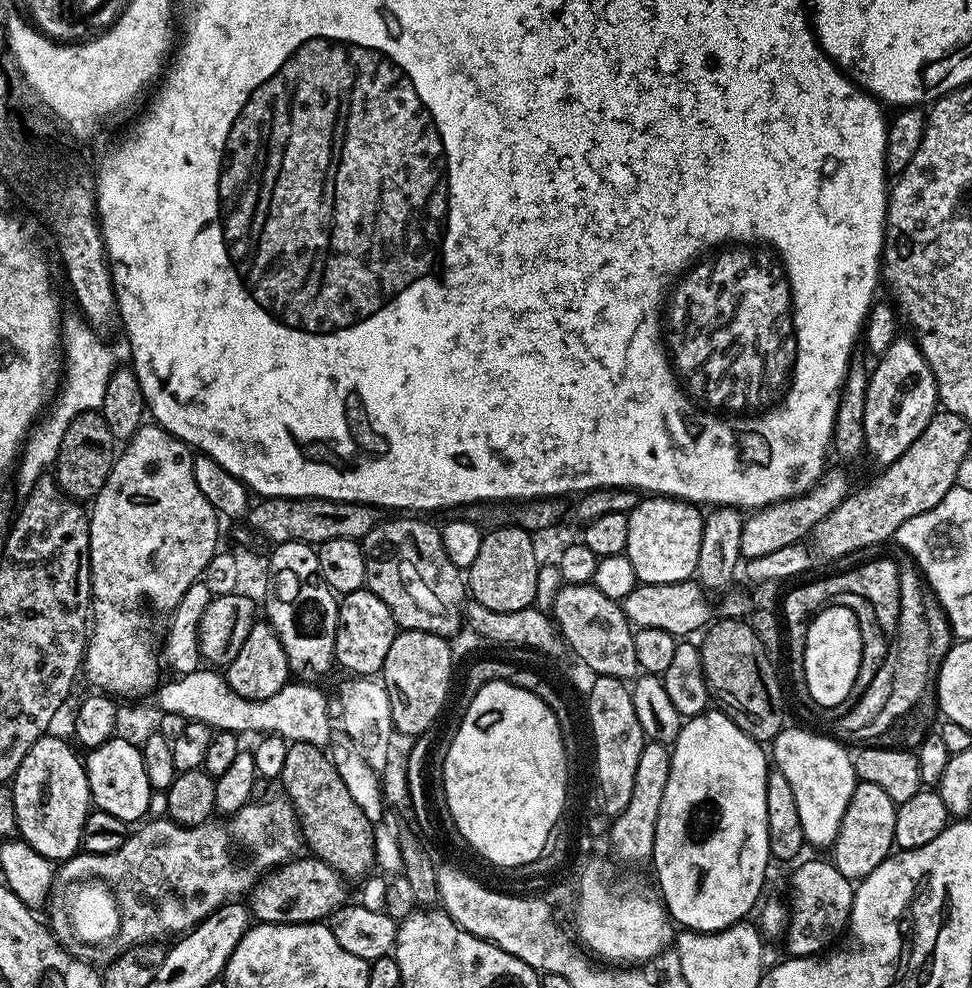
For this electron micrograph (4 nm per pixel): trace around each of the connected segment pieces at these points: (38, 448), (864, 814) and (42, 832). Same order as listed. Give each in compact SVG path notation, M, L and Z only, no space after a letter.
M74 314L62 324L62 360L66 367L62 372L62 387L51 405L52 416L45 415L33 427L26 445L22 450L18 467L14 472L16 488L21 497L27 497L34 486L55 465L58 450L62 446L62 434L66 434L66 426L83 412L94 412L103 406L107 383L118 369L116 356L108 344L103 344L98 333L90 327L80 314Z
M857 783L854 794L850 794L850 806L846 806L846 814L842 814L838 838L830 849L832 863L842 870L846 879L865 880L893 851L895 817L896 804L879 786Z
M47 734L34 742L16 775L11 777L14 808L17 810L19 839L25 840L38 854L53 862L63 862L81 851L82 826L86 822L92 804L88 789L88 775L84 772L84 760L76 757L76 752L64 740L54 734Z

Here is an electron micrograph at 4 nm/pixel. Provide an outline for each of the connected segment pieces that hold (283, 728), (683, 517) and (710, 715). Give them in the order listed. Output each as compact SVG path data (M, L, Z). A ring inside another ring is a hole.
M201 668L192 671L188 675L172 678L172 681L165 681L155 695L155 703L163 713L170 712L182 714L185 720L202 721L205 725L215 731L235 732L260 732L256 734L271 734L283 737L291 743L313 744L316 747L327 747L333 731L332 717L328 712L329 697L320 689L310 684L295 684L289 682L277 694L262 700L242 698L227 682L227 679L215 669Z
M649 495L628 513L628 546L626 554L634 562L634 574L641 584L669 584L691 580L696 576L699 547L702 546L704 516L701 509L687 500L675 500L672 496Z
M705 710L698 713L697 716L687 717L680 725L680 733L675 743L671 745L670 778L666 778L666 790L662 793L662 807L658 809L658 826L654 830L654 850L650 867L656 871L654 884L658 889L658 895L663 900L669 917L681 929L693 932L720 932L724 928L729 928L731 924L741 923L747 917L744 915L752 907L752 911L757 907L758 901L765 891L765 889L763 890L764 875L768 872L768 864L770 865L768 831L766 830L766 782L770 771L770 760L765 749L763 752L760 748L763 748L761 741L747 736L728 715L719 710Z

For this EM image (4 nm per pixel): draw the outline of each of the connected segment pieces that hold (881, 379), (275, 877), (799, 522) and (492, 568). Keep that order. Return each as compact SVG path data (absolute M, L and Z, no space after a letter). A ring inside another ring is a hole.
M904 334L897 335L893 344L878 356L876 368L871 369L868 378L868 389L866 390L866 414L864 415L864 442L867 455L873 456L880 463L880 466L892 464L926 430L926 426L931 422L933 416L938 411L938 393L936 391L936 379L922 354L915 339L904 337Z
M293 858L287 864L273 867L273 872L269 876L261 875L256 881L256 887L250 893L250 911L257 921L261 924L315 924L324 922L343 906L349 903L349 885L345 877L341 876L338 870L334 870L326 862L315 858L300 860Z
M829 467L822 479L804 495L792 496L789 500L779 500L767 504L765 508L755 509L742 526L741 557L753 560L774 554L774 550L782 550L782 546L801 543L811 533L812 527L826 518L826 514L830 514L830 510L834 510L834 506L841 504L849 494L847 474L840 468Z
M496 526L493 532L484 532L482 547L474 562L466 569L466 588L471 599L492 611L516 611L535 605L535 586L538 582L540 564L536 560L536 544L532 541L533 533L519 526Z

